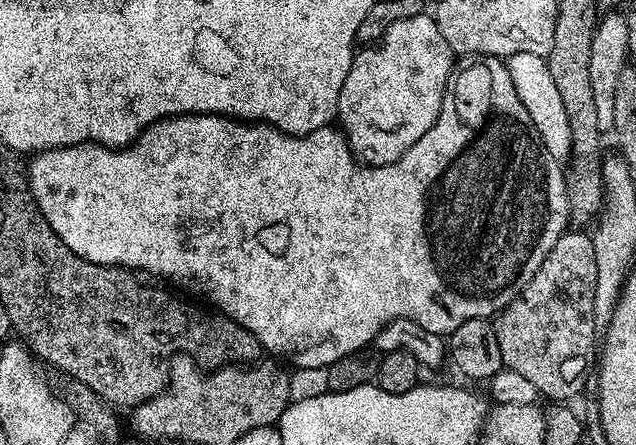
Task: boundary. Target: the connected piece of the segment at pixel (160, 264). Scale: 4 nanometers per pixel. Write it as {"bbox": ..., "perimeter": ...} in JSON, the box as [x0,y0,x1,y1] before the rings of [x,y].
{"bbox":[28,57,570,369],"perimeter":[[[488,57],[485,60],[474,59],[471,62],[471,65],[463,67],[462,73],[455,72],[448,84],[446,84],[446,94],[442,100],[440,115],[433,127],[428,131],[424,131],[424,135],[420,135],[420,139],[416,143],[412,143],[412,147],[408,147],[408,151],[404,156],[399,160],[393,161],[390,165],[372,165],[367,167],[359,163],[346,141],[345,133],[334,127],[317,129],[303,137],[293,137],[291,133],[281,133],[273,125],[265,123],[243,123],[241,120],[233,117],[223,117],[216,113],[184,113],[177,117],[164,117],[160,121],[153,121],[134,140],[133,145],[114,148],[108,145],[92,145],[87,143],[85,145],[69,145],[68,147],[60,147],[59,149],[46,149],[42,153],[33,154],[28,161],[30,190],[40,207],[40,211],[44,215],[44,219],[48,219],[52,231],[56,231],[56,235],[60,235],[60,239],[64,239],[64,243],[68,243],[68,247],[72,247],[72,251],[76,255],[80,255],[92,263],[120,265],[123,269],[131,271],[147,269],[154,277],[163,277],[166,281],[175,281],[180,288],[187,289],[190,293],[199,293],[200,296],[207,297],[211,301],[207,302],[217,312],[226,314],[227,317],[231,317],[236,323],[240,323],[240,327],[252,331],[252,335],[256,335],[256,339],[262,344],[263,350],[267,354],[273,355],[278,359],[287,357],[292,363],[291,366],[299,369],[307,369],[308,367],[325,369],[326,366],[336,363],[336,359],[344,359],[344,355],[352,355],[353,353],[365,350],[373,342],[374,338],[378,336],[381,329],[387,323],[396,319],[412,319],[412,323],[420,323],[420,327],[424,327],[424,331],[449,335],[456,331],[456,327],[460,327],[460,323],[468,323],[468,319],[480,319],[481,317],[487,319],[493,318],[502,312],[502,308],[505,305],[512,303],[516,299],[516,295],[520,295],[520,291],[524,291],[528,279],[532,279],[532,275],[536,275],[536,271],[540,271],[540,263],[544,263],[544,259],[548,259],[548,251],[552,251],[552,247],[556,247],[556,239],[560,239],[563,233],[567,232],[568,222],[570,221],[570,194],[568,192],[567,174],[564,172],[560,162],[544,147],[544,143],[538,134],[538,128],[532,123],[532,115],[528,115],[528,110],[524,107],[524,103],[520,103],[520,95],[516,95],[516,86],[512,83],[512,75],[508,75],[505,64],[496,57]]]}

